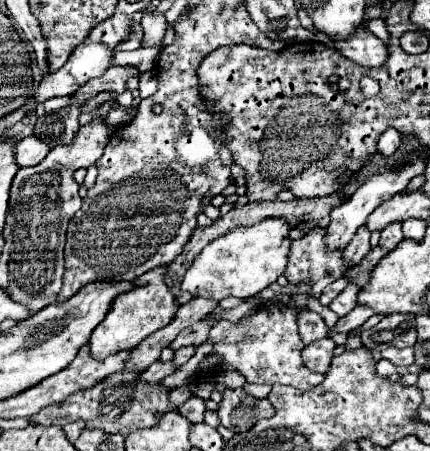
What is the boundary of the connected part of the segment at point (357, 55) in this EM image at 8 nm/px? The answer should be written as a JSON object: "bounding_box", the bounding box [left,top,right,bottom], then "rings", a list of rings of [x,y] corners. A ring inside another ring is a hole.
{"bounding_box":[335,30,389,68],"rings":[[[361,30],[357,36],[351,36],[345,44],[335,42],[335,46],[345,58],[365,68],[381,68],[389,58],[387,46],[377,36],[365,30]]]}

